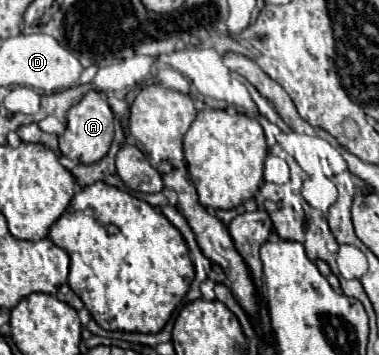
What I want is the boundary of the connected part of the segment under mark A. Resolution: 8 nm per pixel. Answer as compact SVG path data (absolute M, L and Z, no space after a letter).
M90 91L84 95L80 103L76 103L68 111L68 125L60 137L60 151L68 159L76 159L84 165L90 165L100 161L108 153L112 139L114 139L114 113L102 93Z

